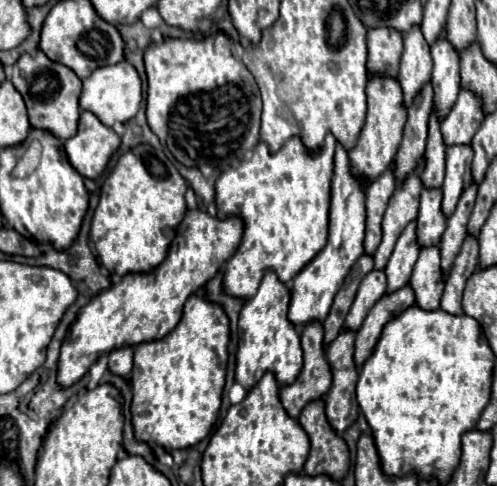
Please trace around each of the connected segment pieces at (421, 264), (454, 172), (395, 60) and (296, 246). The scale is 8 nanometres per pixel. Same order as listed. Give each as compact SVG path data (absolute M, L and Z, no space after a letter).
M426 246L420 250L418 262L412 270L412 288L416 288L416 302L420 308L440 308L444 290L444 272L440 266L440 248Z
M452 144L446 150L446 178L442 184L442 208L446 216L454 212L458 198L472 180L472 158L474 150L470 144Z
M396 28L368 30L368 70L396 76L402 56L402 34Z
M328 134L318 150L304 146L300 136L292 136L284 142L278 152L270 152L266 142L258 142L252 150L252 158L230 168L216 180L216 204L218 216L242 216L244 236L236 254L224 264L224 288L232 296L254 296L266 270L274 270L282 282L290 282L326 244L328 236L328 204L330 204L330 182L334 168L336 138Z

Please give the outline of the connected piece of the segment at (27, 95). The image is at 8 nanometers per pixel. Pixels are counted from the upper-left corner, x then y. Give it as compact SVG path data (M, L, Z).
M36 50L34 54L24 52L18 62L14 64L14 74L12 74L12 84L16 90L22 94L26 108L28 108L28 118L32 128L42 128L52 132L56 138L68 140L76 134L78 128L78 118L80 118L80 106L78 106L78 96L80 96L80 78L66 66L52 62L44 52Z

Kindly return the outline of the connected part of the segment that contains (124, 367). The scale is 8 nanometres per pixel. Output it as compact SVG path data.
M122 346L122 348L112 350L112 352L110 352L108 368L110 368L114 374L130 376L130 370L132 370L132 348L130 348L130 346Z

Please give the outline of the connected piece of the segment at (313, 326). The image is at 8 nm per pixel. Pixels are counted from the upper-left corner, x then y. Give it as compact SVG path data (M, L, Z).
M312 320L302 328L304 366L292 384L280 388L280 400L286 412L296 418L300 410L316 398L322 398L330 384L332 372L324 350L324 328L320 320Z

